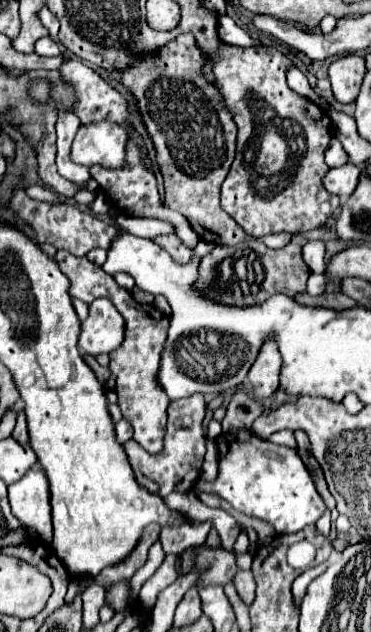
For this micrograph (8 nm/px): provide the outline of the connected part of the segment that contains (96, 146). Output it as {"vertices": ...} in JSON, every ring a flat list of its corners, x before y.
{"vertices":[[112,122,80,126,72,142,72,160,84,166,102,164,106,168,124,166,126,132]]}

